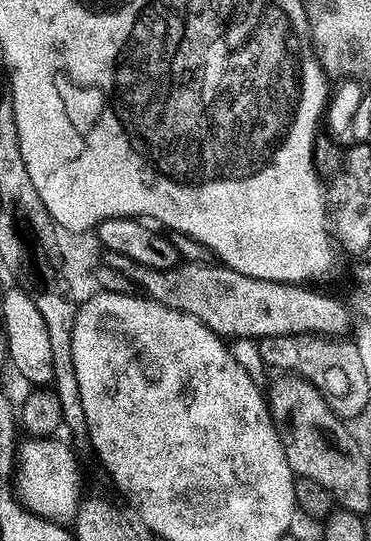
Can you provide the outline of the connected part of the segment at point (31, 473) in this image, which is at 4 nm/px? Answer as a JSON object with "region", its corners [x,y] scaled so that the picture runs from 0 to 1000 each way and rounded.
{"region":[[[154,808],[81,810],[54,824],[54,921],[67,941],[105,950],[119,961],[197,959],[226,913],[210,900],[210,858],[199,850],[199,839],[173,819],[156,815]]]}

